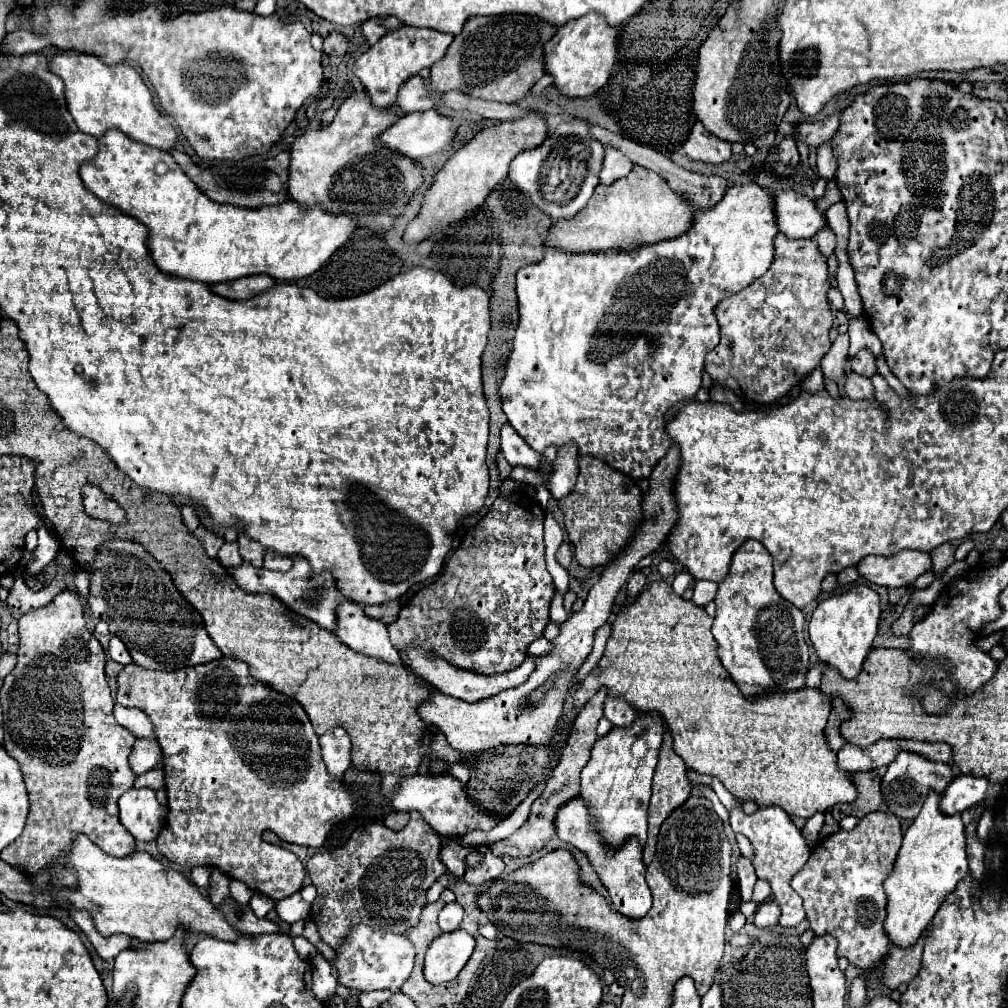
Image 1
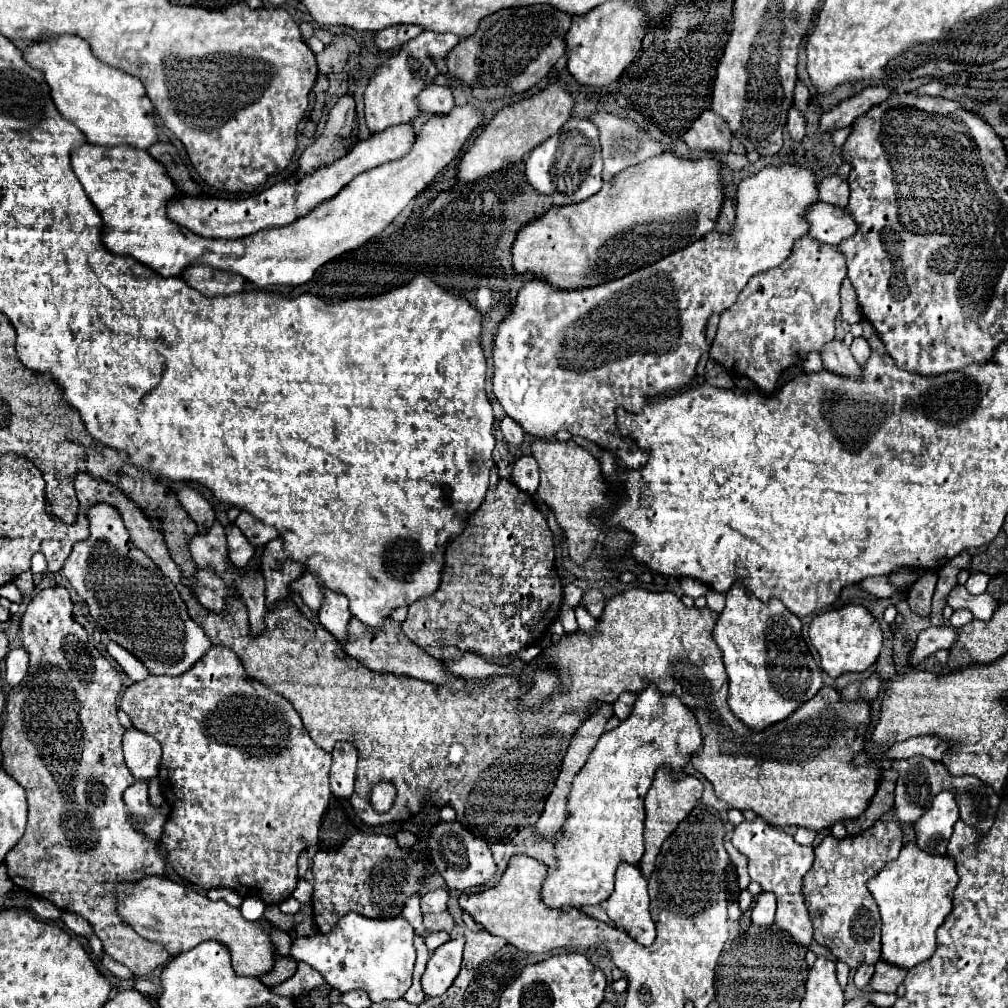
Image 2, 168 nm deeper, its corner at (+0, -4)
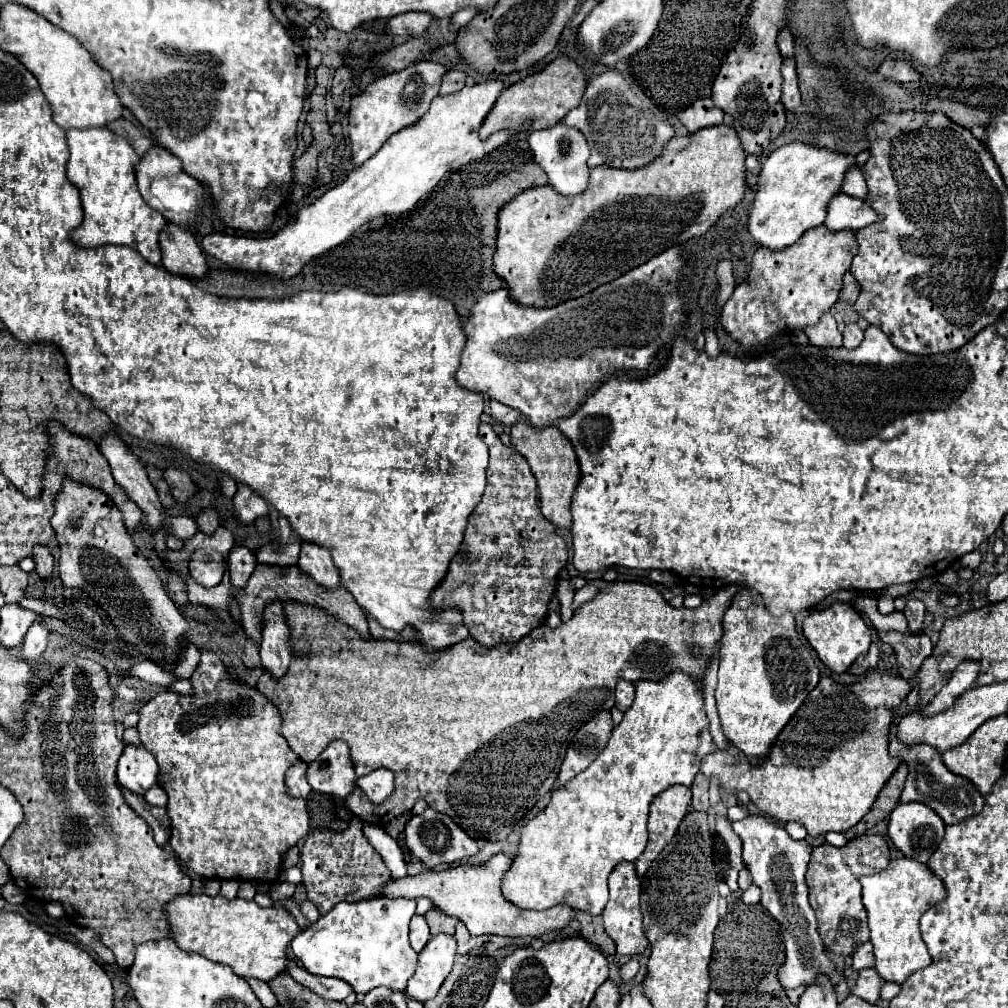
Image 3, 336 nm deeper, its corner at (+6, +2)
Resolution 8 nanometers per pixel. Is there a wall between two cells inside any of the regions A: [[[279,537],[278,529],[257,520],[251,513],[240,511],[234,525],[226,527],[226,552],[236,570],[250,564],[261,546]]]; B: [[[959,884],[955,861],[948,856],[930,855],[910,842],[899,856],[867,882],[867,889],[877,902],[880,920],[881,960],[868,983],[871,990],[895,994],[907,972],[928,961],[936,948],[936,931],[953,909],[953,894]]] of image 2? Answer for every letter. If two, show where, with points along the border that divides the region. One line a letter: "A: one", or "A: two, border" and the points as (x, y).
A: two, border (233, 525), (244, 536), (257, 548)
B: two, border (881, 960), (898, 966), (906, 972)

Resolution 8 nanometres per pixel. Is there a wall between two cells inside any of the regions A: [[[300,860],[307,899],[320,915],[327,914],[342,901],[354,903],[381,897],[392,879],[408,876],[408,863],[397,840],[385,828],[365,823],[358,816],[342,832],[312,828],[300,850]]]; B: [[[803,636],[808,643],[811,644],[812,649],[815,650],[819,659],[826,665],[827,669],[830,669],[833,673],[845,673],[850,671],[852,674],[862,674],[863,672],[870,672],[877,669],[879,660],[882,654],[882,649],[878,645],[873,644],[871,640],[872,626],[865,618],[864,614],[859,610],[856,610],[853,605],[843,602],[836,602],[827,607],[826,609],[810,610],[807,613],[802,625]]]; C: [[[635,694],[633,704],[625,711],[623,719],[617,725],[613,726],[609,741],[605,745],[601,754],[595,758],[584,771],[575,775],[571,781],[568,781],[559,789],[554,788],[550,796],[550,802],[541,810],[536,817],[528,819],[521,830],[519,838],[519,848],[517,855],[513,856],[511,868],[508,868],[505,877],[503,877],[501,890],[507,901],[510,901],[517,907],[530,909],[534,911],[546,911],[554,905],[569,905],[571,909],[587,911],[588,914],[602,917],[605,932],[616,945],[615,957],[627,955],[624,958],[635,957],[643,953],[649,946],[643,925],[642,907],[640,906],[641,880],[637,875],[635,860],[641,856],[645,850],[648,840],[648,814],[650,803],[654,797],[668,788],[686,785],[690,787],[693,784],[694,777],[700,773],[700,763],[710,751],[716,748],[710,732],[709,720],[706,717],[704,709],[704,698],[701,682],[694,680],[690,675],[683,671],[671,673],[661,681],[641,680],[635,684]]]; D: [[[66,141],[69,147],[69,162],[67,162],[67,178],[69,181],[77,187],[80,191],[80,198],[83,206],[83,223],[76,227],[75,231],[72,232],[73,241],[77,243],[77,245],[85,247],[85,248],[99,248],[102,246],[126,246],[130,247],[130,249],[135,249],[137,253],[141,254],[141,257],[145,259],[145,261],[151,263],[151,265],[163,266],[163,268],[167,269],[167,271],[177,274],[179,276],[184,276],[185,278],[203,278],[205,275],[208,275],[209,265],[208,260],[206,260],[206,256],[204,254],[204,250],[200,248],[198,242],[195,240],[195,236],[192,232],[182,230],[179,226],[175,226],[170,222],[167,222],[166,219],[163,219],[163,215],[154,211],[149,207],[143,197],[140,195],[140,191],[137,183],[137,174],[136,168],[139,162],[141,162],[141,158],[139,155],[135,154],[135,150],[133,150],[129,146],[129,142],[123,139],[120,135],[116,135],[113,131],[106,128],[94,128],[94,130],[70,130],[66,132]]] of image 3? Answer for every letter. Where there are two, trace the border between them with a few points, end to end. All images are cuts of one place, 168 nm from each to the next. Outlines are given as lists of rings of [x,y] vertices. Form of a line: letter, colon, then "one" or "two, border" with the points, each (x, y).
A: two, border (363, 822), (361, 824), (362, 833), (368, 840), (368, 843), (382, 858), (392, 878)
B: two, border (872, 643), (861, 656), (849, 670)
C: two, border (633, 862), (622, 860), (609, 873), (607, 878), (608, 898), (600, 914)
D: two, border (168, 222), (159, 236), (161, 264)

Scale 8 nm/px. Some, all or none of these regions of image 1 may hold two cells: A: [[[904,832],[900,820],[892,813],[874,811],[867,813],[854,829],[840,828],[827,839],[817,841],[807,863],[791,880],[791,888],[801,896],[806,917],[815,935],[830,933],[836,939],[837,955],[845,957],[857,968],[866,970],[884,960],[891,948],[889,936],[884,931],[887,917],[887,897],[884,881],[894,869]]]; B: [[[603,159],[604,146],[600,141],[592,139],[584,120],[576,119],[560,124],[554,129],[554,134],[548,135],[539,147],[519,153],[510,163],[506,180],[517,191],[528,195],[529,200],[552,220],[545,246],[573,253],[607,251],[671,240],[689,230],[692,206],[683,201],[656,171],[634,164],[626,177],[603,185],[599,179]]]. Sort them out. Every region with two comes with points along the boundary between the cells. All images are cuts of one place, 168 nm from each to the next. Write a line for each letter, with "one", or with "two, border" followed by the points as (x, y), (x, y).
A: one
B: two, border (599, 183), (594, 188), (585, 206), (577, 214), (570, 218), (552, 221)

